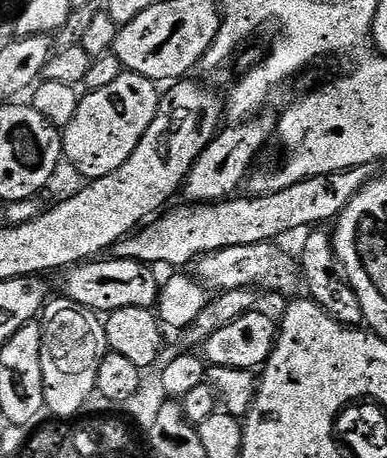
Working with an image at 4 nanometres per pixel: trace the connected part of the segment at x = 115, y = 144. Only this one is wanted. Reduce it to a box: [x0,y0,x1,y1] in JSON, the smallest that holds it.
[63,71,159,179]

